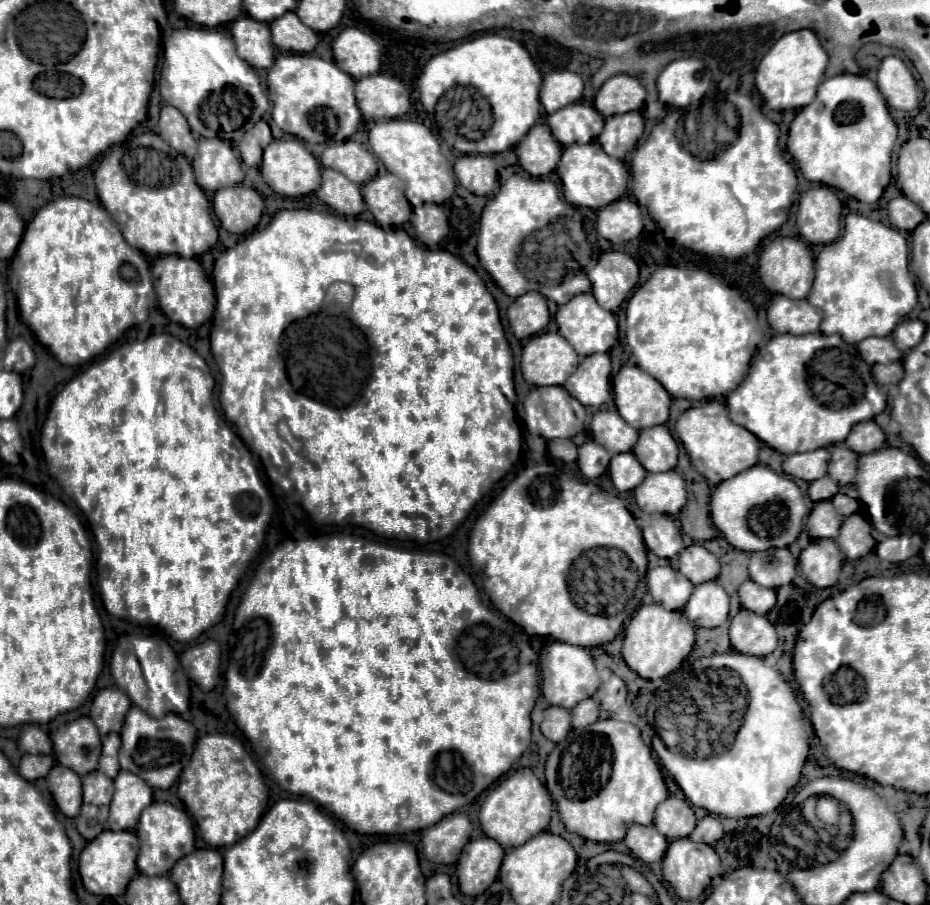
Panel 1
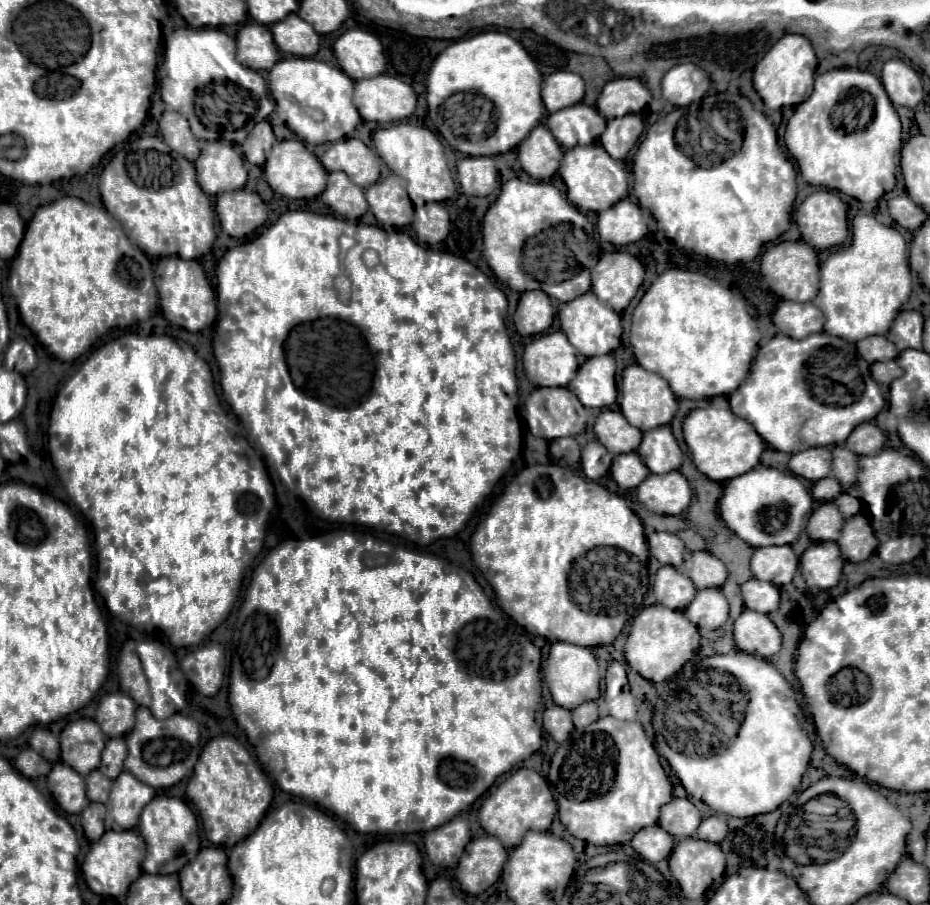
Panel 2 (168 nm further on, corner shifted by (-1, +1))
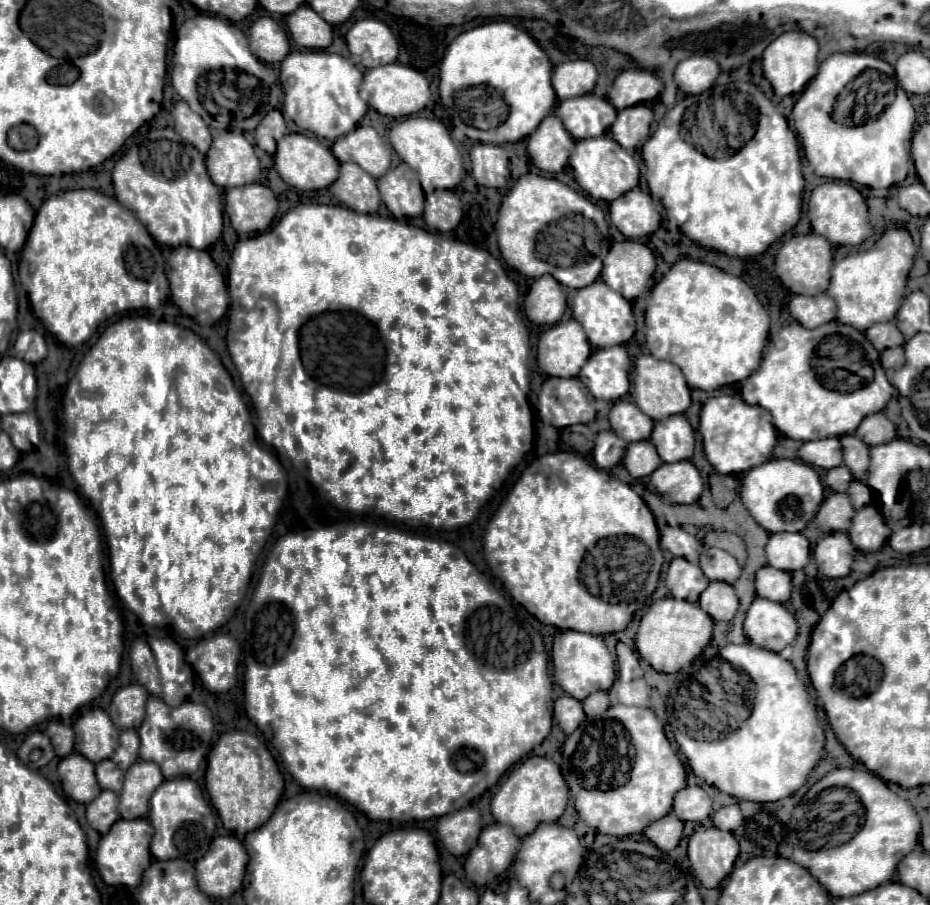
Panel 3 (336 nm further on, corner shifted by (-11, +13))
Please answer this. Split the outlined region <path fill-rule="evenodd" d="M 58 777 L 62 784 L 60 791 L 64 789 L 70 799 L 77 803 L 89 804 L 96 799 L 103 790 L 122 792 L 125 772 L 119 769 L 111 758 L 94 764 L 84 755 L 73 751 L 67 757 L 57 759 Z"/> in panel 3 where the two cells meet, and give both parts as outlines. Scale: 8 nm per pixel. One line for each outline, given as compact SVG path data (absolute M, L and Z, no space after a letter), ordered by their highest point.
M73 751L71 755L57 759L55 765L57 763L58 777L62 781L59 789L64 789L70 799L87 805L103 791L96 780L95 764L84 755Z
M111 758L95 764L95 776L97 783L103 790L114 791L116 794L122 792L123 778L125 772L119 769Z

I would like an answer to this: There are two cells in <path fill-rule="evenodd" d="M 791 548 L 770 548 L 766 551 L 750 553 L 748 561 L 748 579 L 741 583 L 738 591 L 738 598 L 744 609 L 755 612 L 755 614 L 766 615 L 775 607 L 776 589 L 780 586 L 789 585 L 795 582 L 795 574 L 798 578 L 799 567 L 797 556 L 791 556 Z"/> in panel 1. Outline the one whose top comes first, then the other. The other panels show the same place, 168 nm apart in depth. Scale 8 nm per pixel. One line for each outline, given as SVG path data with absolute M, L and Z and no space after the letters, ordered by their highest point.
M770 548L750 553L748 577L764 588L778 589L795 582L799 567L797 556L791 556L791 548Z
M748 578L741 583L738 598L742 607L747 611L766 615L775 607L776 589L764 588Z

